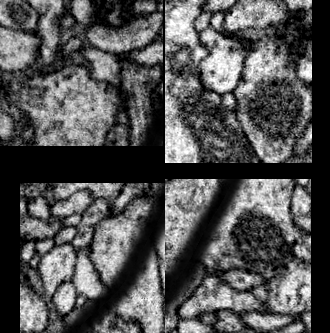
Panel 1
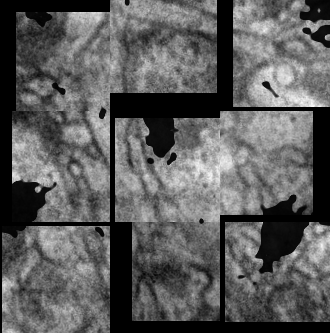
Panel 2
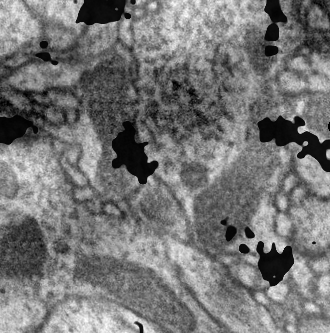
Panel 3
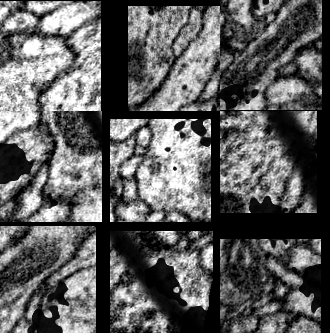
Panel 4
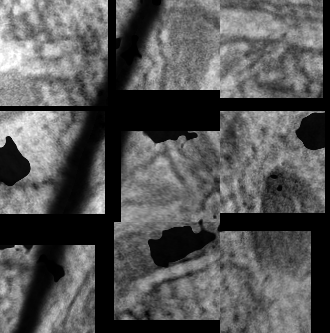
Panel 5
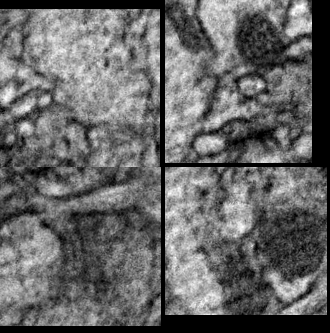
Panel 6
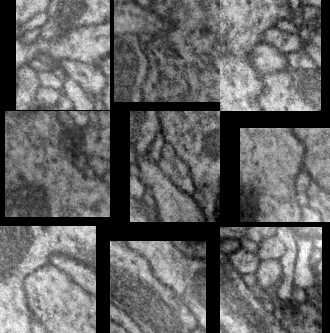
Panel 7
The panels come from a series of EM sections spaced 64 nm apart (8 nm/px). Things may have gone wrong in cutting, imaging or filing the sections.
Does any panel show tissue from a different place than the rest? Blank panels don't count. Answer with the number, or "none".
none

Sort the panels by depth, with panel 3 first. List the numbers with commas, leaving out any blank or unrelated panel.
3, 5, 7, 4, 2, 6, 1

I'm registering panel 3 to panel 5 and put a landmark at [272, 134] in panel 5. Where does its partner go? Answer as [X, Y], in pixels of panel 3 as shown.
[29, 182]

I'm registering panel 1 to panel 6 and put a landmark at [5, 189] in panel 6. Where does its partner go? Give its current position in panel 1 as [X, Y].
[51, 40]

